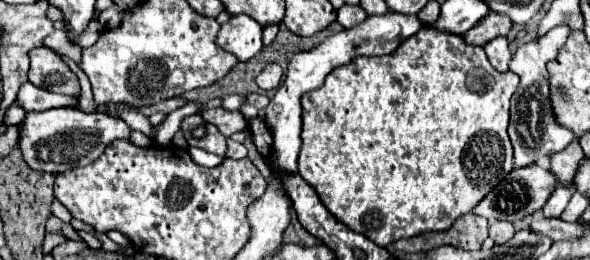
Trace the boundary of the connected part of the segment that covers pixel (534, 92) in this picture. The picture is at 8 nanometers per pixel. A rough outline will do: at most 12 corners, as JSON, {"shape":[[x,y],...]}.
{"shape":[[570,29],[522,45],[508,135],[514,169],[566,149],[574,133],[554,117],[546,63]]}

